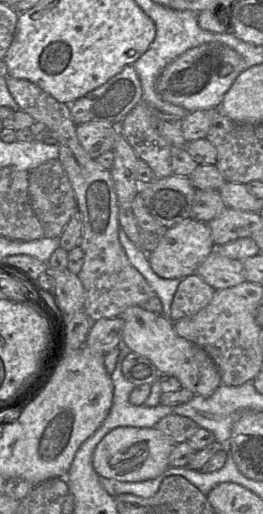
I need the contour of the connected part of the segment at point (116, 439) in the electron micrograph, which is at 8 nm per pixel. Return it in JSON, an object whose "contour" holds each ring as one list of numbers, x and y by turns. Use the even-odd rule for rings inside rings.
{"contour":[[117,427,96,446,93,467,99,476,118,481,141,482,154,479,169,467,169,456,175,445,170,436,156,427]]}

